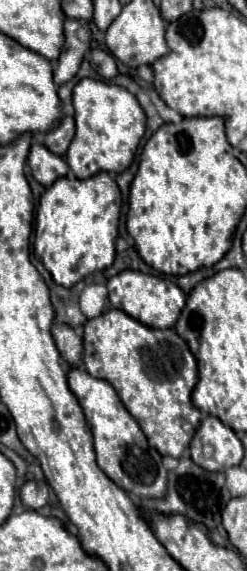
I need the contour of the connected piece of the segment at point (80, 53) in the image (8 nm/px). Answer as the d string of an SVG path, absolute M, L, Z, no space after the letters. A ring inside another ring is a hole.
M66 19L64 23L64 33L66 33L66 43L62 47L62 53L60 53L60 59L58 59L58 65L56 65L56 71L54 71L54 81L58 85L70 81L78 69L80 69L80 63L84 59L84 55L88 53L90 49L90 43L88 41L82 41L78 37L78 31L80 31L80 21L76 19Z

